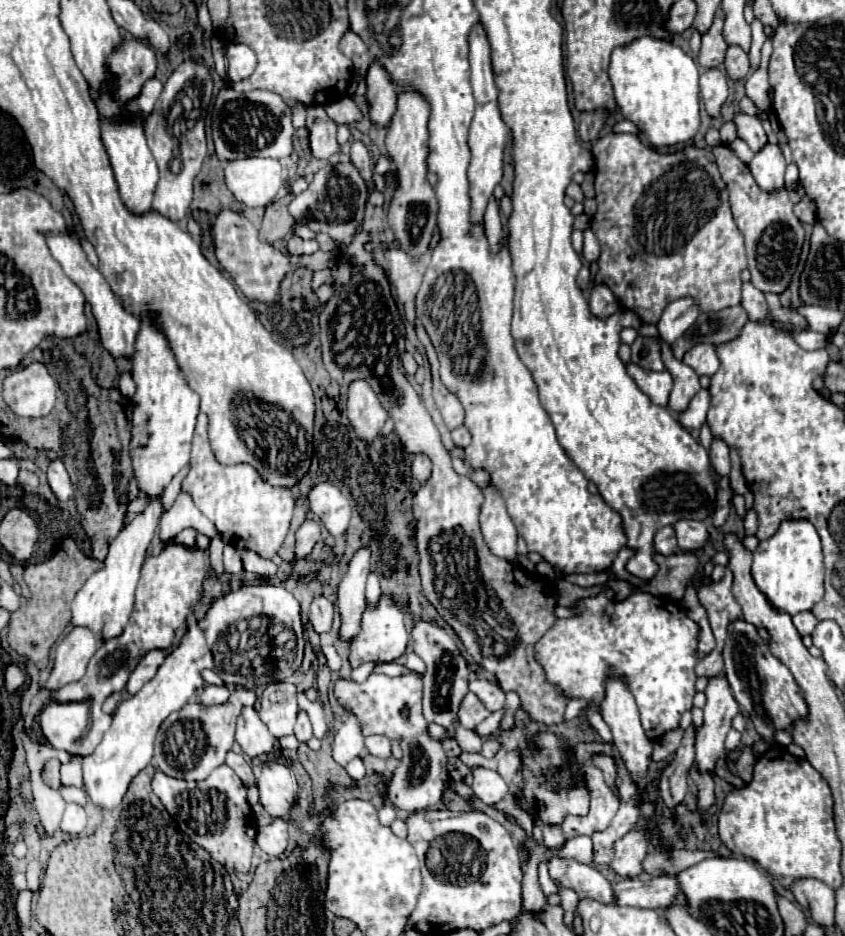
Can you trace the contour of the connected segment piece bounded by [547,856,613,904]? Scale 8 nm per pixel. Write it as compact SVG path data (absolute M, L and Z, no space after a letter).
M559 856L549 858L547 868L557 886L575 890L579 898L593 898L601 904L613 902L611 884L595 868L577 862L573 858L559 858Z

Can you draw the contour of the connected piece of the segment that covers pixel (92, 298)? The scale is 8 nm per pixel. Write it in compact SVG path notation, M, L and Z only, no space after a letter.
M49 232L45 234L45 242L53 254L53 258L61 264L61 268L65 270L65 274L81 288L81 292L85 294L87 302L91 304L91 310L93 310L93 316L99 324L99 336L101 336L101 344L103 348L107 348L111 352L113 358L131 358L133 356L133 346L135 346L135 338L137 338L137 330L141 328L141 320L135 318L133 314L127 314L121 306L121 302L115 298L115 294L111 292L107 280L103 278L103 274L99 272L97 266L93 266L81 244L69 234L69 232Z

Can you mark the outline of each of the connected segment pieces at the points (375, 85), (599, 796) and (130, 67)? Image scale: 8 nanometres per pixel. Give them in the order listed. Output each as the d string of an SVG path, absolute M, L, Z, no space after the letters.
M373 60L367 70L367 100L369 100L369 114L377 126L387 126L391 116L395 114L397 104L397 86L389 72Z
M585 764L581 766L579 772L585 774L585 786L591 792L591 812L581 818L567 816L567 820L563 822L563 832L567 836L579 836L579 834L591 836L597 830L605 830L619 808L619 800L607 788L603 772L599 768L595 768L593 764Z
M121 40L121 50L109 54L109 70L117 74L117 98L129 102L141 94L141 86L155 76L157 52L141 40Z

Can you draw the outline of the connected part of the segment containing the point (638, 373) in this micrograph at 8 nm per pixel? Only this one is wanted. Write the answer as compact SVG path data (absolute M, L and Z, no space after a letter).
M633 362L627 364L629 376L637 382L637 386L659 406L667 406L669 392L673 386L671 374L667 370L653 372L653 370L641 370L641 366L633 366Z

